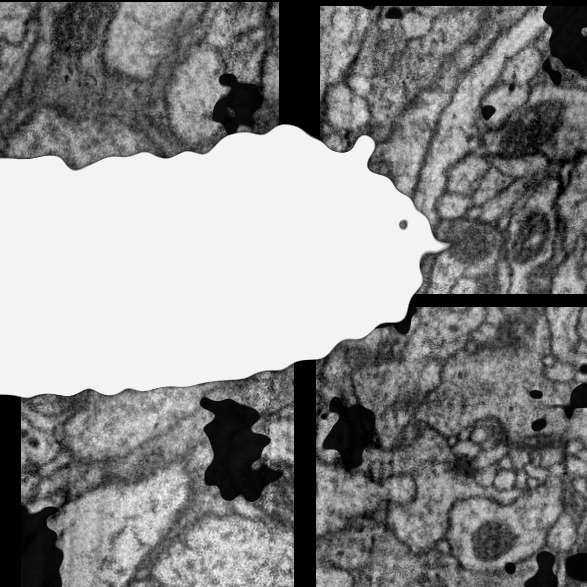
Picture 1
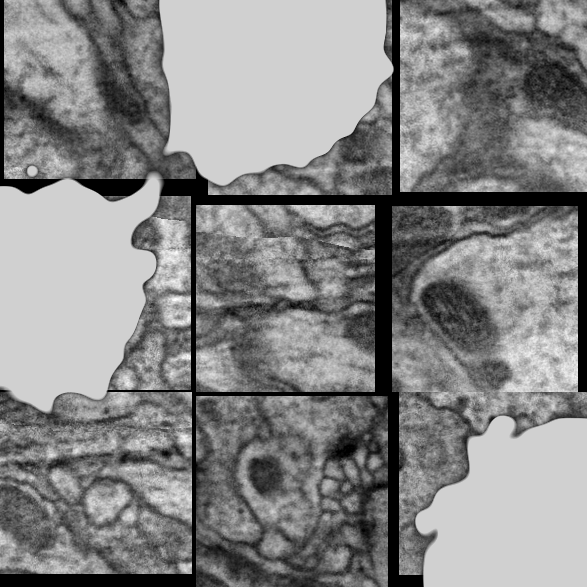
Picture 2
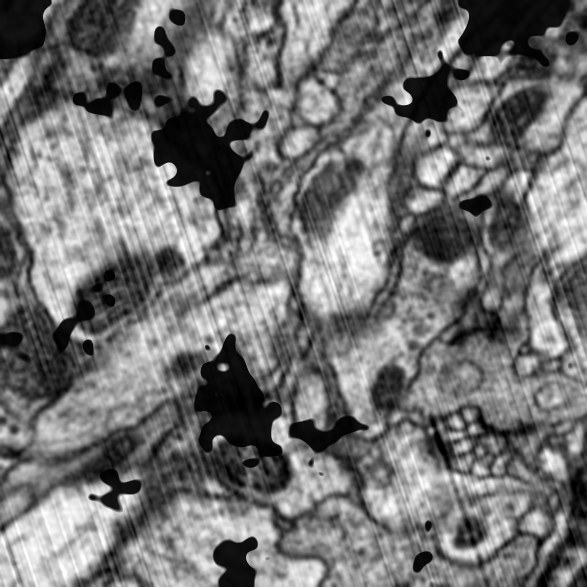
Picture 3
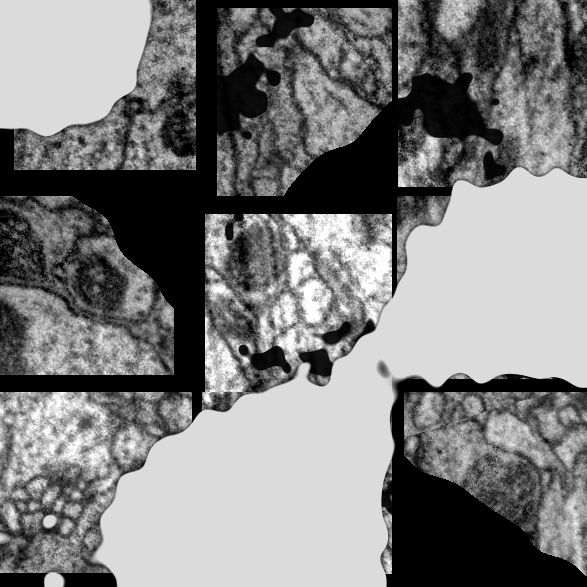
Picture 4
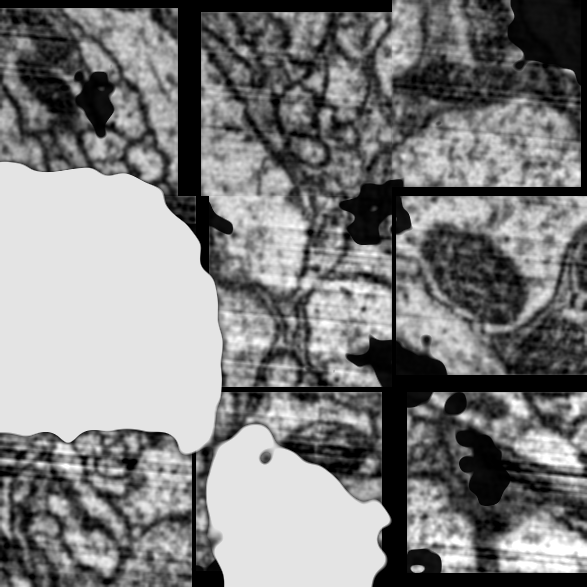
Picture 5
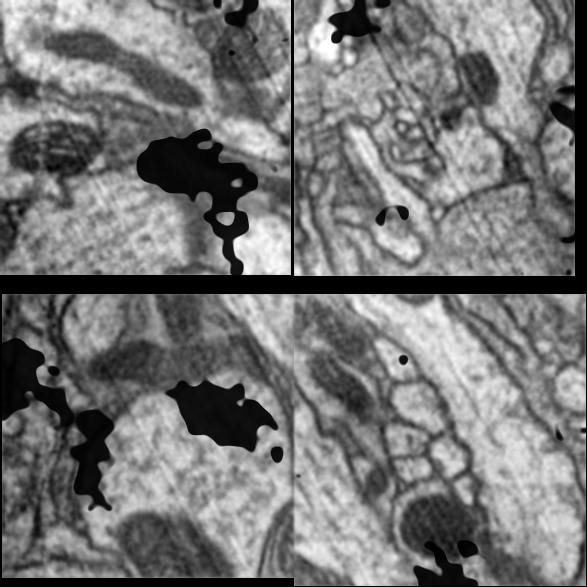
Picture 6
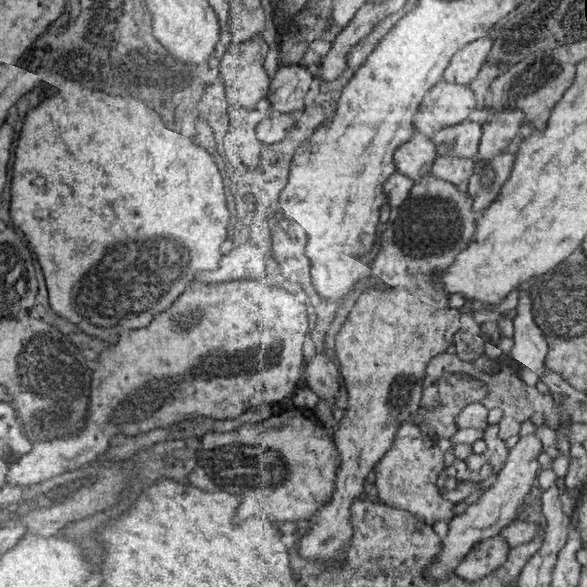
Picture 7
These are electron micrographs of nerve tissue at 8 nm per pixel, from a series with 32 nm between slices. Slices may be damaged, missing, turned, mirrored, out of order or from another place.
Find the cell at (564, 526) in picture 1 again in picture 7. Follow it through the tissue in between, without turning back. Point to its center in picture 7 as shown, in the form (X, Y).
(519, 533)

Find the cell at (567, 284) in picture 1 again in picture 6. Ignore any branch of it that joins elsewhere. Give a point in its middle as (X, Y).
(324, 40)

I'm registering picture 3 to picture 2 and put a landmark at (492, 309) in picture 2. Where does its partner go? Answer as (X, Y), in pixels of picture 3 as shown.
(105, 264)

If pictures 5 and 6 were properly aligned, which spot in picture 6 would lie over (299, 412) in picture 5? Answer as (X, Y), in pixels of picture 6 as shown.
(22, 114)

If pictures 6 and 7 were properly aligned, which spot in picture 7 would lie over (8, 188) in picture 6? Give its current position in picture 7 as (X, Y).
(295, 509)

